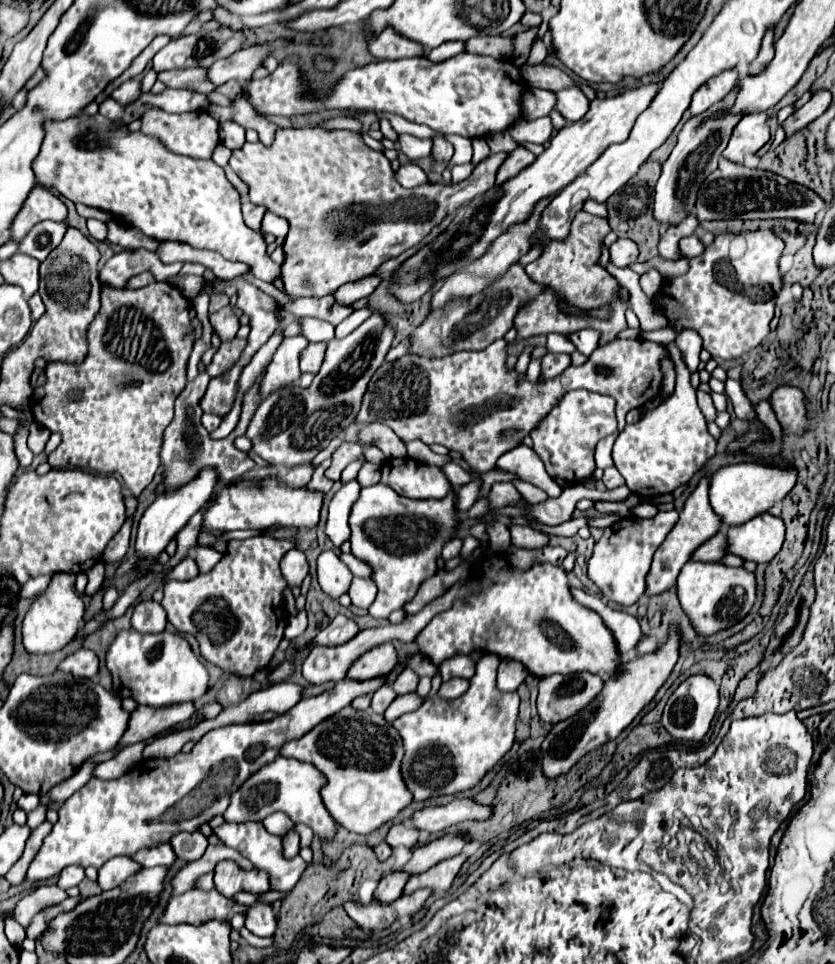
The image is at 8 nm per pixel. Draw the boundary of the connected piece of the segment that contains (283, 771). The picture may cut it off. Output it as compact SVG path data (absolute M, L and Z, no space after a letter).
M277 756L231 794L231 802L223 818L227 822L249 822L263 820L273 812L285 812L293 822L307 824L319 838L333 838L337 824L321 804L321 784L325 784L325 780L321 780L321 774L313 768L313 764Z

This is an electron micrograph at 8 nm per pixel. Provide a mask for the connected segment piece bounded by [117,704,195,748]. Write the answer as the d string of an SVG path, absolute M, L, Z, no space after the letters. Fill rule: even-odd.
M179 704L179 706L173 706L173 708L161 708L161 712L153 712L153 708L139 706L129 716L127 730L121 736L117 748L127 748L131 744L145 742L147 738L151 738L151 736L155 736L163 730L175 728L177 724L189 720L189 716L193 712L195 712L193 704Z

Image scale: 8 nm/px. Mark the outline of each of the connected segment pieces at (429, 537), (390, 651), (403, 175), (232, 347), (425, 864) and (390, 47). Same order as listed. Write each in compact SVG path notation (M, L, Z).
M385 484L361 490L349 516L349 540L353 554L373 566L371 578L379 588L369 608L373 618L387 618L393 610L403 608L415 596L419 584L437 572L435 560L443 544L455 536L455 526L455 492L445 500L405 500Z
M379 644L365 654L361 654L351 668L347 670L349 680L371 680L375 676L383 676L393 672L397 666L397 654L393 644Z
M407 162L407 164L399 166L399 170L395 172L395 180L403 188L415 188L415 186L427 182L427 176L425 176L425 172L415 162Z
M231 340L231 342L223 342L216 351L211 363L206 367L206 371L211 376L217 376L221 372L225 372L225 368L233 366L233 360L237 360L237 356L241 356L241 348L245 348L245 340Z
M445 834L437 840L431 840L419 848L415 848L413 858L401 870L409 872L409 874L421 874L427 868L439 864L441 860L447 860L447 858L459 854L465 844L467 844L467 838L463 834Z
M381 32L375 40L369 40L369 52L377 60L399 60L399 58L413 58L413 56L425 56L425 50L421 44L413 44L411 40L405 40L403 36L397 36L395 32Z

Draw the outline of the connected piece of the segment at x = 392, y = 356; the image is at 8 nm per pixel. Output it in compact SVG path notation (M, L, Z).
M409 337L403 340L400 344L395 347L392 347L389 352L387 353L385 360L387 362L394 362L395 360L401 358L402 356L406 355L409 350Z

